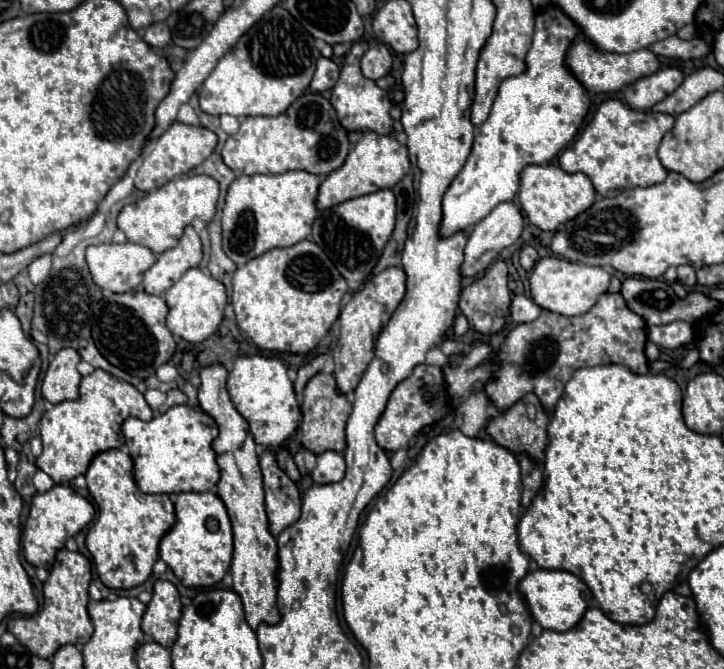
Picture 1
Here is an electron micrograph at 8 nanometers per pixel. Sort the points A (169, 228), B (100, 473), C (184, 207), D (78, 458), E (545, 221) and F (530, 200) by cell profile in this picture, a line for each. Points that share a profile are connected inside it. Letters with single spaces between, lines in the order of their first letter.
A C
B
D
E F

